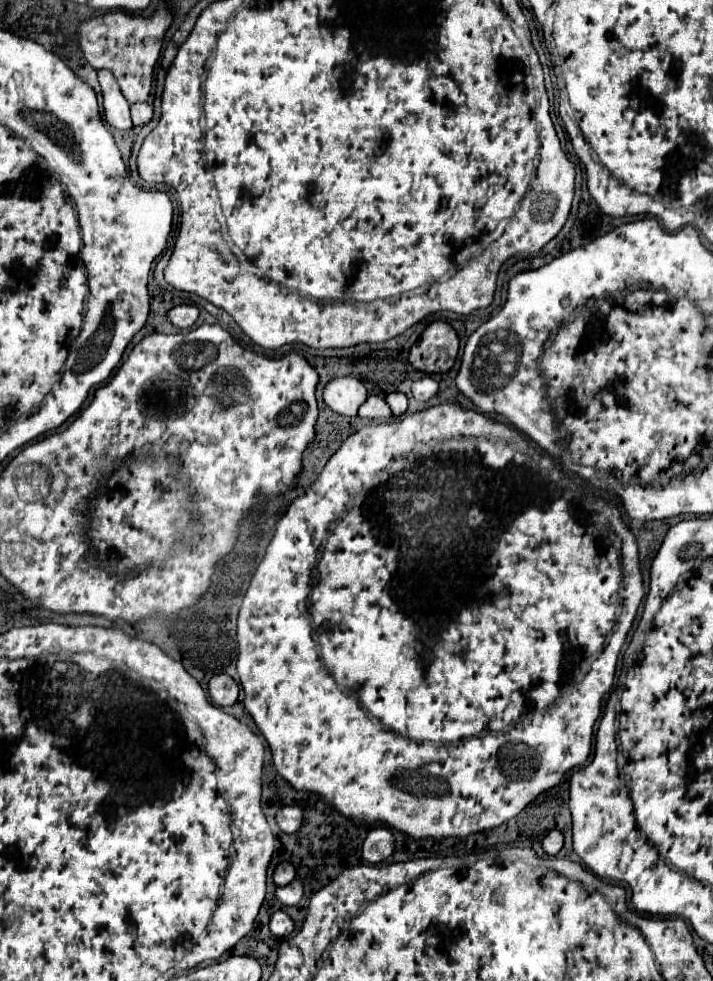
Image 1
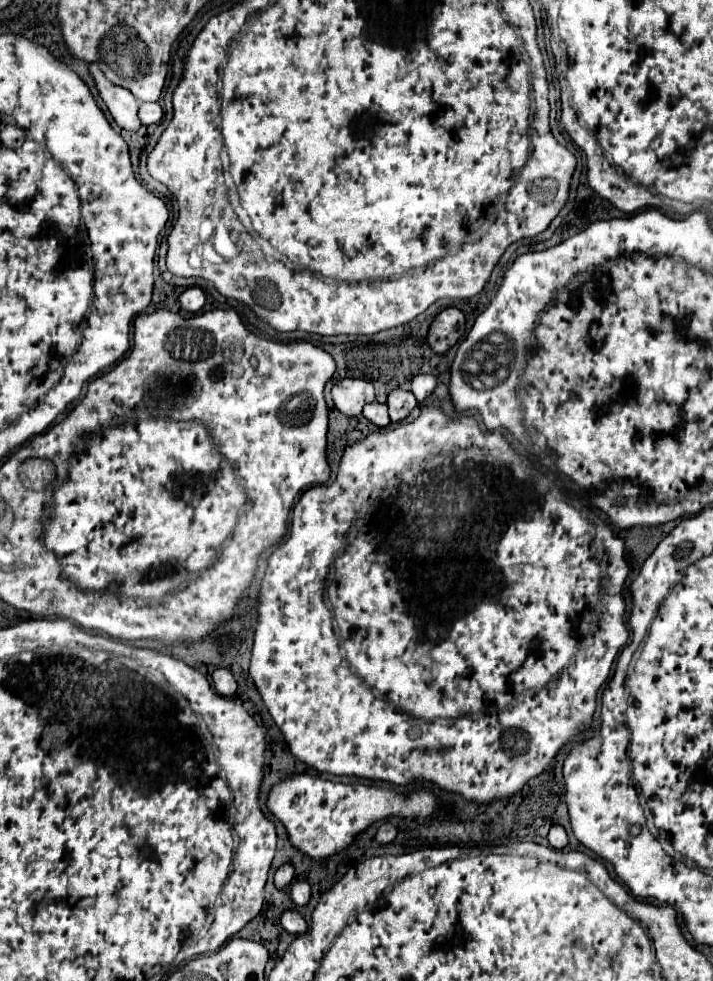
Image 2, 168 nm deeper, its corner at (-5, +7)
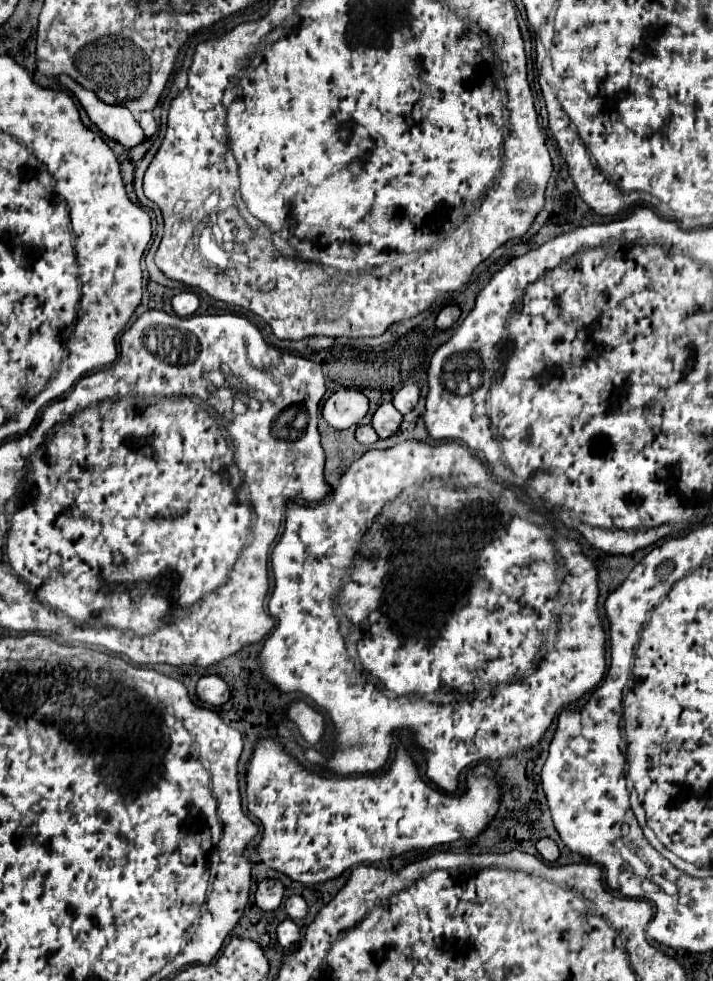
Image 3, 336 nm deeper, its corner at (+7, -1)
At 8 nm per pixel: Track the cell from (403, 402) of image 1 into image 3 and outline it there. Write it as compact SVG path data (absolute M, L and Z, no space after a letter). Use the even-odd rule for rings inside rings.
M389 401L389 403L383 403L383 405L375 411L371 425L375 427L375 431L377 431L377 435L379 435L381 439L387 439L387 437L391 437L393 433L397 433L401 419L403 419L403 415L401 415L401 413L395 409L395 405Z

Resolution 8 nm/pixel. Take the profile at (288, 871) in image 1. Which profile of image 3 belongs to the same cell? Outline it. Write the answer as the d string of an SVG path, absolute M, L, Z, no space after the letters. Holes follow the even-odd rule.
M265 879L257 885L257 891L255 891L255 901L261 909L265 911L273 911L281 905L283 901L283 893L285 893L285 887L279 879Z

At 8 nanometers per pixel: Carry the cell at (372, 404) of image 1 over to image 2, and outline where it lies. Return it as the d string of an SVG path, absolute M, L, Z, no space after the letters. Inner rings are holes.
M371 403L367 405L367 409L363 409L363 417L369 419L373 425L377 425L379 429L385 429L391 425L389 413L387 413L387 405L385 403Z

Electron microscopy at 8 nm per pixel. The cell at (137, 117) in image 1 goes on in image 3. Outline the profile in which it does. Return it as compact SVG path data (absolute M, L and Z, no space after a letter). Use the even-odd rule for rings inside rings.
M141 113L139 115L139 125L141 125L145 137L151 137L157 131L157 123L155 123L155 119L153 119L151 113Z

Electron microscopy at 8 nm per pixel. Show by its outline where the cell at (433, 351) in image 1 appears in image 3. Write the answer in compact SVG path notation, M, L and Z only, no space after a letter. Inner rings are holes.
M447 305L447 307L437 315L437 321L435 321L437 331L447 331L447 329L451 329L453 323L457 321L459 313L461 313L459 307L455 307L455 305Z

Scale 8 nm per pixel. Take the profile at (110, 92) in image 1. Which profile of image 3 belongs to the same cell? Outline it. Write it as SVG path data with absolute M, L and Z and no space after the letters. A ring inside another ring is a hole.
M59 77L59 81L79 99L91 123L95 123L103 135L107 135L109 139L117 141L123 147L135 147L145 139L141 127L137 125L129 109L113 107L113 105L99 101L95 93L83 89L83 85L79 85L77 81L71 81L71 77Z

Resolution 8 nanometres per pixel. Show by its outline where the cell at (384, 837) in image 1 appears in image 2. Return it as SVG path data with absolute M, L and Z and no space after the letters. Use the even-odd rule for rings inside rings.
M383 823L381 829L377 831L377 841L379 843L391 843L397 835L397 829L391 825L391 823Z

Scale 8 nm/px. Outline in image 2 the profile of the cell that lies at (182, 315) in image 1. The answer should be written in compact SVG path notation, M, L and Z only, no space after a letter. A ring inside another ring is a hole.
M189 287L187 291L181 293L179 303L181 303L181 307L183 307L185 311L197 313L197 311L201 311L201 307L205 305L205 293L203 293L201 287Z

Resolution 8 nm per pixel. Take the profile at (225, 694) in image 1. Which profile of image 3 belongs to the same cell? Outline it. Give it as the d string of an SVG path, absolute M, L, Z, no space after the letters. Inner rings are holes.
M205 675L197 683L197 695L199 695L201 701L205 701L209 705L223 705L223 703L229 701L231 691L221 677Z

